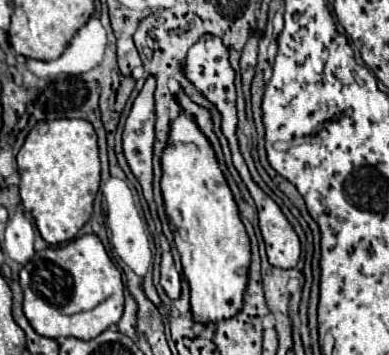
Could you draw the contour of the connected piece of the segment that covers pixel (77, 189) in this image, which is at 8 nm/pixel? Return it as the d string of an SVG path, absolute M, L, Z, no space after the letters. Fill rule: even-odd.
M45 120L27 134L17 154L21 176L21 202L49 244L61 244L75 238L91 218L93 200L101 182L101 164L97 134L87 120Z

